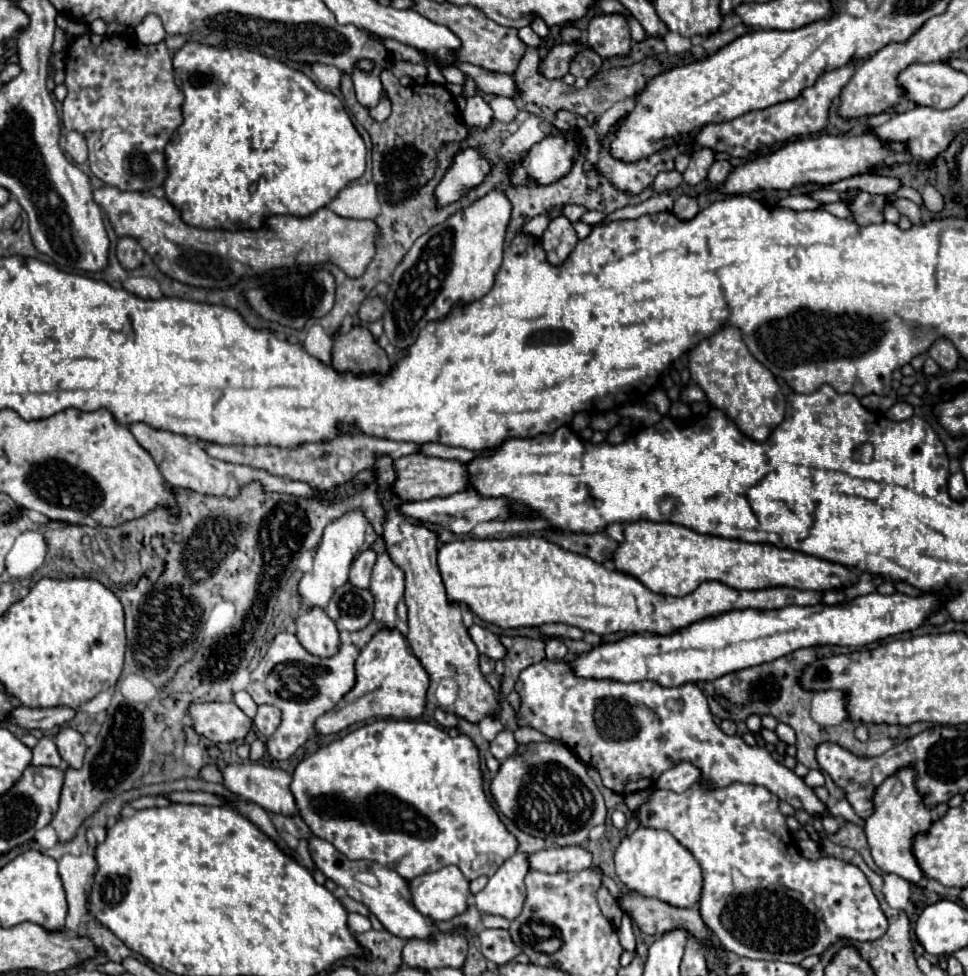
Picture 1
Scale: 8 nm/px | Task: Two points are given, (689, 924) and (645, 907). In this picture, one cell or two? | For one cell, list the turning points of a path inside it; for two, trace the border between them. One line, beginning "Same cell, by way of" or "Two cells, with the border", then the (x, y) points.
Same cell, by way of (661, 908)

